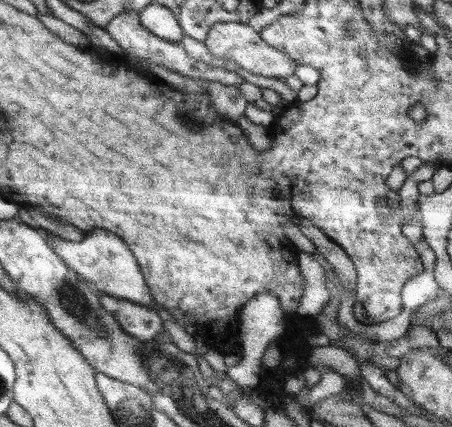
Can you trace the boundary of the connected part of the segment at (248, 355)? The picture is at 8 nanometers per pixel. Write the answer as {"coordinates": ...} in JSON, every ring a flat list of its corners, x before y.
{"coordinates":[[262,292,256,294,249,302,246,302,238,315,238,339,242,344,242,359,231,368,228,368,226,374,228,378,237,382,243,392,251,393,257,390,261,380,262,356,270,345,270,342,278,340,286,329,282,319,284,312,281,310,278,296,272,292]]}

